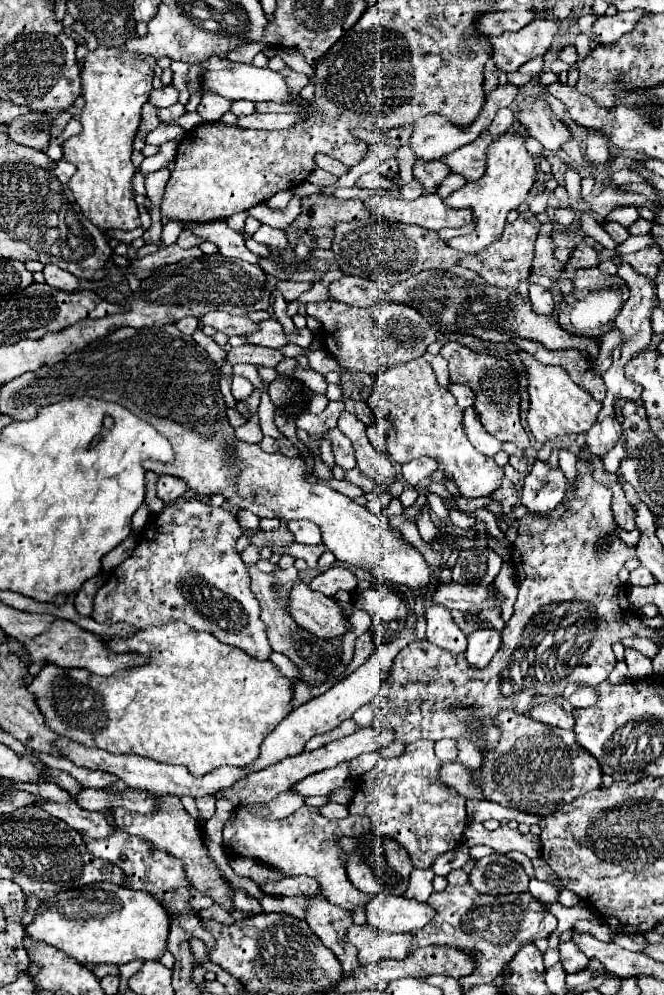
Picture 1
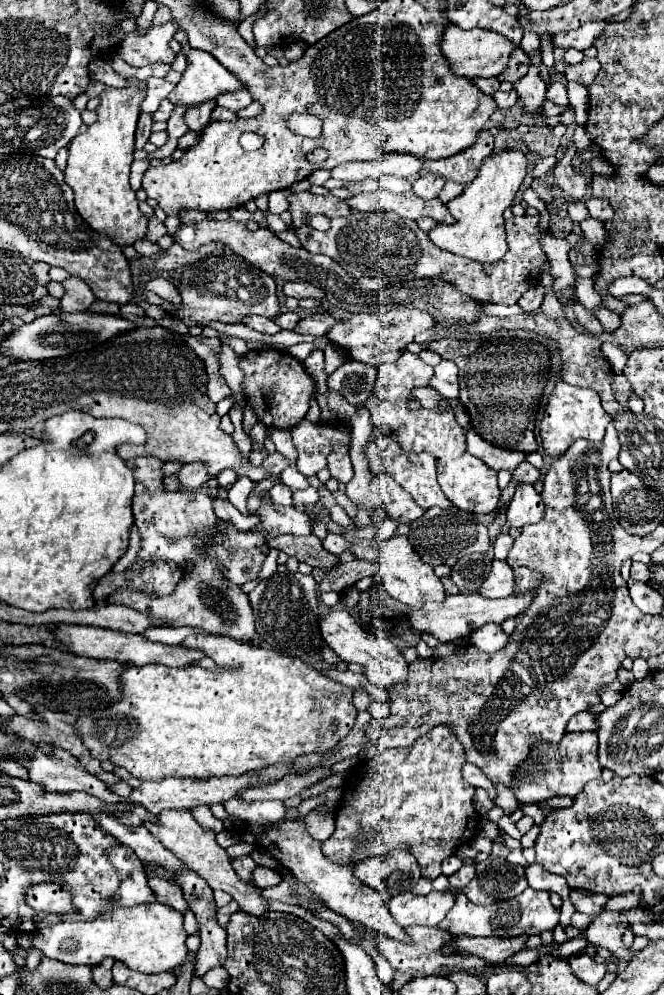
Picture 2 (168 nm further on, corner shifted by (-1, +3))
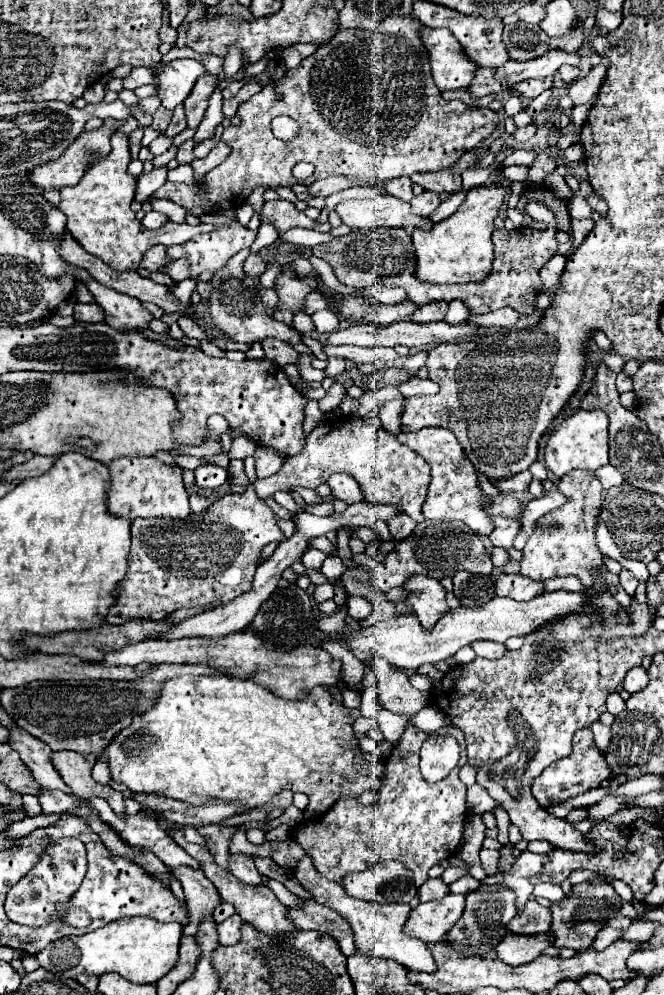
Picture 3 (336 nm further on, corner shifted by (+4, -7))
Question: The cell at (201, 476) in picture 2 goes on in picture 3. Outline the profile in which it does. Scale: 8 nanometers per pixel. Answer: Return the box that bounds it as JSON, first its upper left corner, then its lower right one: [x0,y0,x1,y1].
[194,464,228,488]

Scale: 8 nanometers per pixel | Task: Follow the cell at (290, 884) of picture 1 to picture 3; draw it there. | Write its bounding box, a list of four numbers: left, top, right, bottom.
[230,854,262,886]

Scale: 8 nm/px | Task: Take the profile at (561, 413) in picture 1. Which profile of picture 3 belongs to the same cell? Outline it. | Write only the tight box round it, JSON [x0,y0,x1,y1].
[544,410,608,476]

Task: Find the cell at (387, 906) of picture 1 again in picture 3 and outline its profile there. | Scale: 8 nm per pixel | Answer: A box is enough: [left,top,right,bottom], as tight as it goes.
[404,894,464,942]

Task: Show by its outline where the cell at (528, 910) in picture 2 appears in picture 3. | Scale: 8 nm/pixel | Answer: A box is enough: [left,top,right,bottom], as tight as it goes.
[508,900,552,936]

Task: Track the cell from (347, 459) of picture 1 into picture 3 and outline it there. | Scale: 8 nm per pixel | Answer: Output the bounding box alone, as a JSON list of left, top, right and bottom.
[326,474,364,504]

